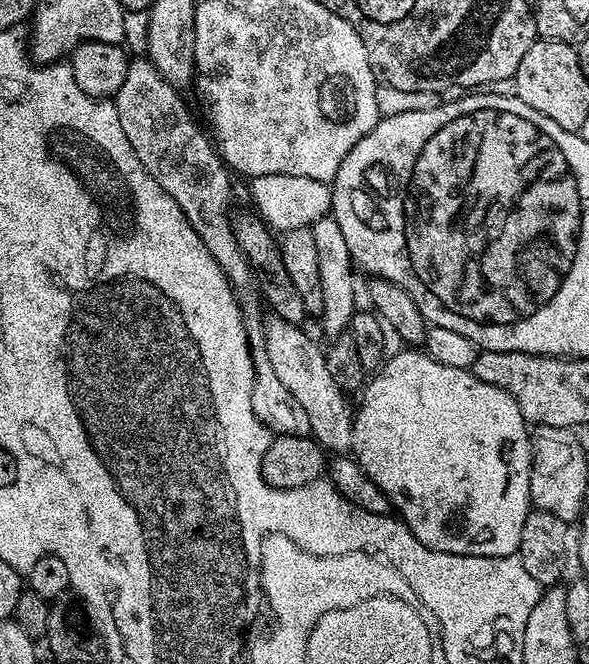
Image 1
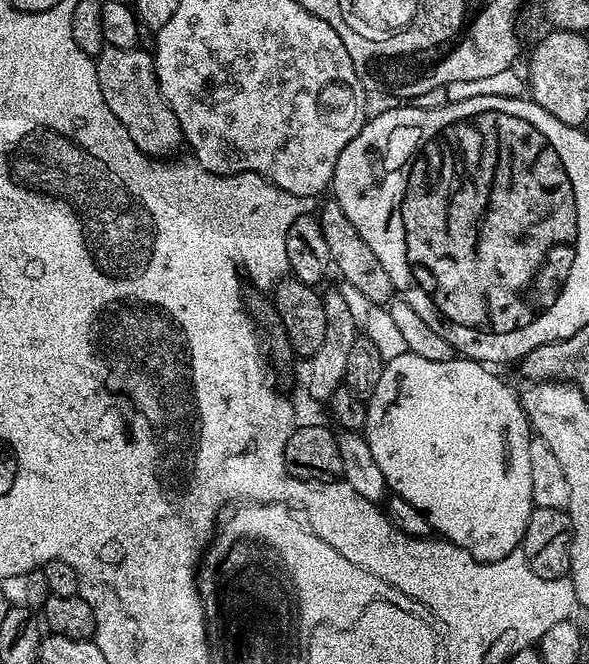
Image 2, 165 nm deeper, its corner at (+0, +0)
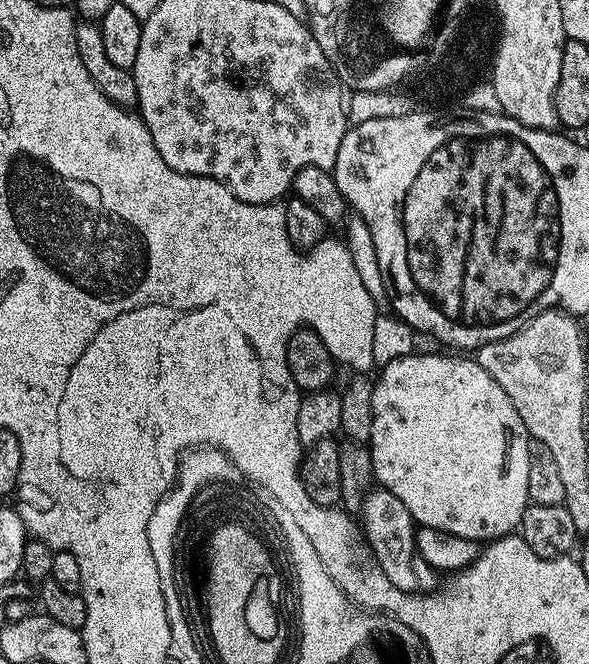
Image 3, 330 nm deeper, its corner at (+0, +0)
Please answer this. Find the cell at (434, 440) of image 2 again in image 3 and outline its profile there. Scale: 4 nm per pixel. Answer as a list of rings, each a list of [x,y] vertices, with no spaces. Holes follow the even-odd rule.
[[[448,354],[452,356],[411,356],[399,357],[388,365],[379,369],[380,377],[375,377],[373,388],[373,426],[370,447],[372,450],[372,465],[374,466],[374,480],[379,487],[390,490],[394,498],[399,498],[402,506],[410,510],[413,521],[419,526],[434,526],[434,530],[446,530],[450,534],[458,534],[458,538],[470,538],[481,542],[491,542],[502,536],[515,533],[520,526],[520,520],[530,503],[528,499],[528,487],[526,477],[530,474],[530,450],[528,449],[529,434],[528,427],[522,422],[518,410],[514,410],[514,402],[478,366],[474,358],[466,357],[464,354]]]

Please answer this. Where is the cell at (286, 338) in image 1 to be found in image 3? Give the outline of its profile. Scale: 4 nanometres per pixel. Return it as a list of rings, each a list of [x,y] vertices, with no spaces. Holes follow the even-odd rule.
[[[379,486],[371,488],[362,502],[358,518],[362,523],[363,539],[374,557],[376,568],[386,578],[390,578],[390,582],[398,586],[398,590],[428,594],[437,587],[437,572],[426,562],[422,562],[422,554],[416,549],[417,525],[413,521],[410,510],[406,510],[406,506],[402,506],[401,500],[394,498],[390,490]]]

